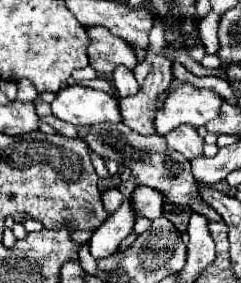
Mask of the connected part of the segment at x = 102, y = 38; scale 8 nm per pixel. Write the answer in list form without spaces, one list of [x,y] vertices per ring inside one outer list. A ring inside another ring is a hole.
[[[89,27],[89,65],[99,73],[113,73],[117,65],[125,65],[127,69],[135,69],[137,59],[133,49],[121,39],[111,35],[105,27]]]

